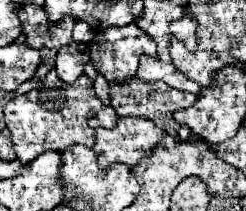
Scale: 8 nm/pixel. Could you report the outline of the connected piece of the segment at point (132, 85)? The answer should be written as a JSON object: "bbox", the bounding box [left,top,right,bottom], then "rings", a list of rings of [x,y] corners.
{"bbox":[110,77,196,141],"rings":[[[128,77],[124,79],[122,83],[112,83],[110,85],[110,101],[112,101],[112,107],[118,111],[120,117],[128,117],[128,115],[142,115],[142,117],[150,117],[150,121],[154,121],[160,129],[164,129],[168,135],[176,137],[178,141],[186,141],[192,131],[188,127],[182,127],[180,123],[176,123],[172,119],[172,113],[180,107],[190,107],[196,103],[196,95],[194,93],[188,93],[188,91],[180,91],[180,89],[174,89],[174,87],[168,87],[166,83],[162,81],[156,81],[156,83],[146,83],[146,81],[140,81],[138,77]]]}

